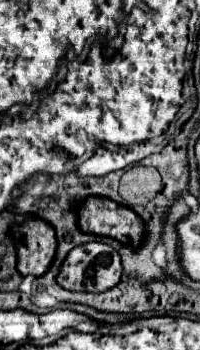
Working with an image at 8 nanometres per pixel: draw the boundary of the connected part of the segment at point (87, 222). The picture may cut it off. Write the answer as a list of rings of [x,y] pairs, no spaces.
[[[93,195],[79,203],[75,215],[83,233],[113,237],[121,243],[133,243],[133,247],[141,245],[143,221],[127,205]]]

